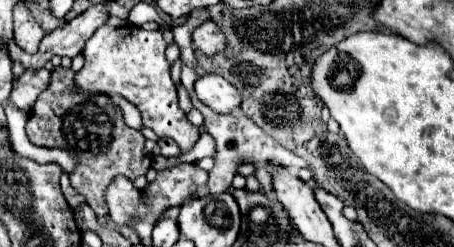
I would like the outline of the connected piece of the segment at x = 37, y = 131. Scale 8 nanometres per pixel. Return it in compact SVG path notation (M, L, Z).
M63 66L51 70L51 82L39 94L29 114L27 136L35 146L61 148L77 160L77 166L71 172L71 186L85 196L85 202L99 218L107 214L107 204L103 198L107 184L119 174L135 180L147 174L153 162L151 154L145 150L145 136L141 130L133 130L123 122L119 106L105 94L77 90L73 84L73 70Z

